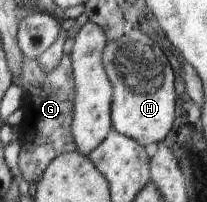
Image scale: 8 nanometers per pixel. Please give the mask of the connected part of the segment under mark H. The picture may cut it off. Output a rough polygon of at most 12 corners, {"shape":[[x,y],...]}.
{"shape":[[144,33],[103,51],[115,129],[161,143],[174,123],[174,73]]}

